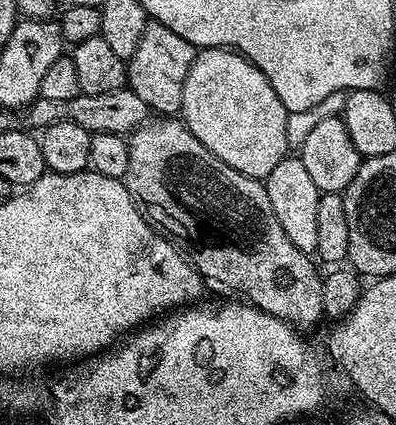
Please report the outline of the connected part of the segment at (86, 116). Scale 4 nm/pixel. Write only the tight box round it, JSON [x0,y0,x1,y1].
[22,88,150,137]

